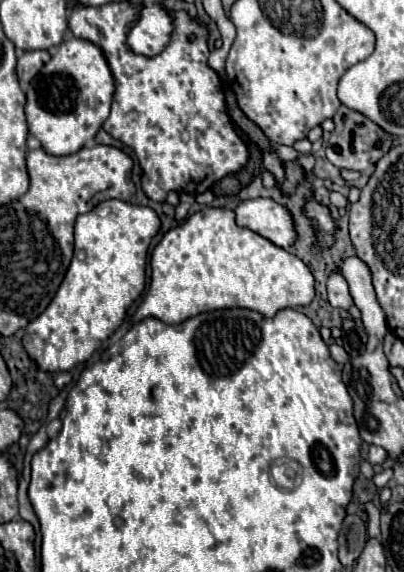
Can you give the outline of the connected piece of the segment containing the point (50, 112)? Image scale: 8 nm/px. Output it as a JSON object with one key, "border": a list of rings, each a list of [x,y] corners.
{"border":[[[83,38],[65,40],[27,90],[25,114],[29,132],[41,142],[45,152],[53,156],[75,154],[95,138],[97,130],[109,116],[113,92],[115,80],[103,58],[103,50]]]}

